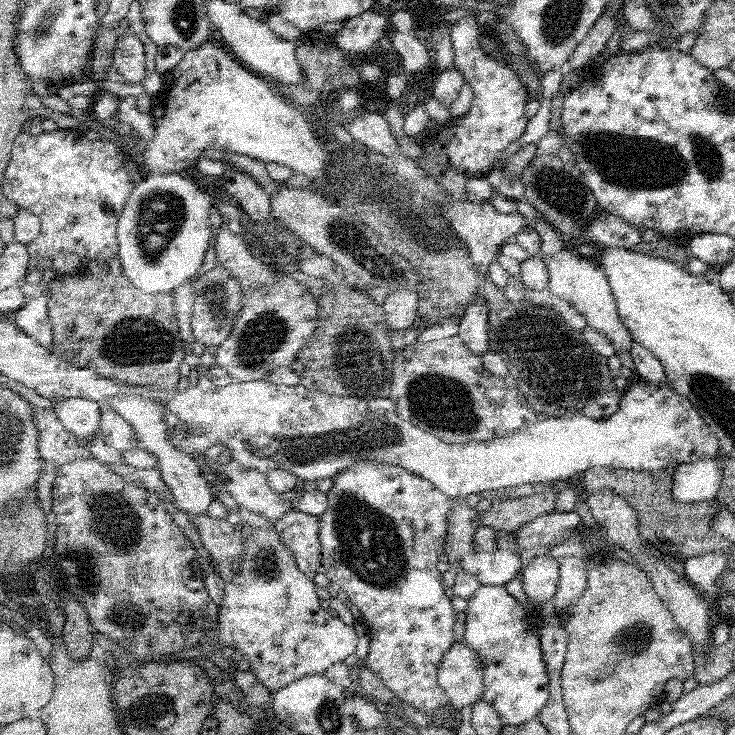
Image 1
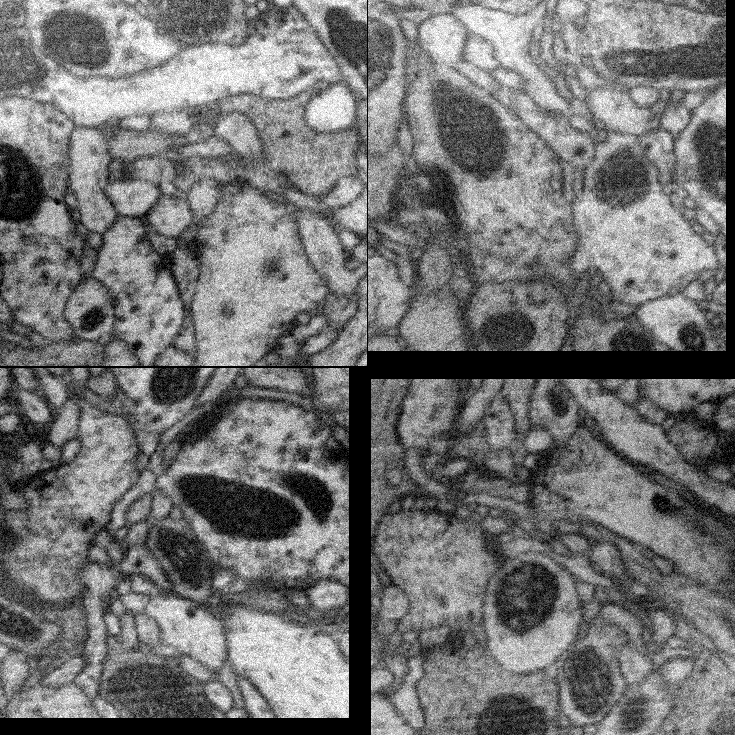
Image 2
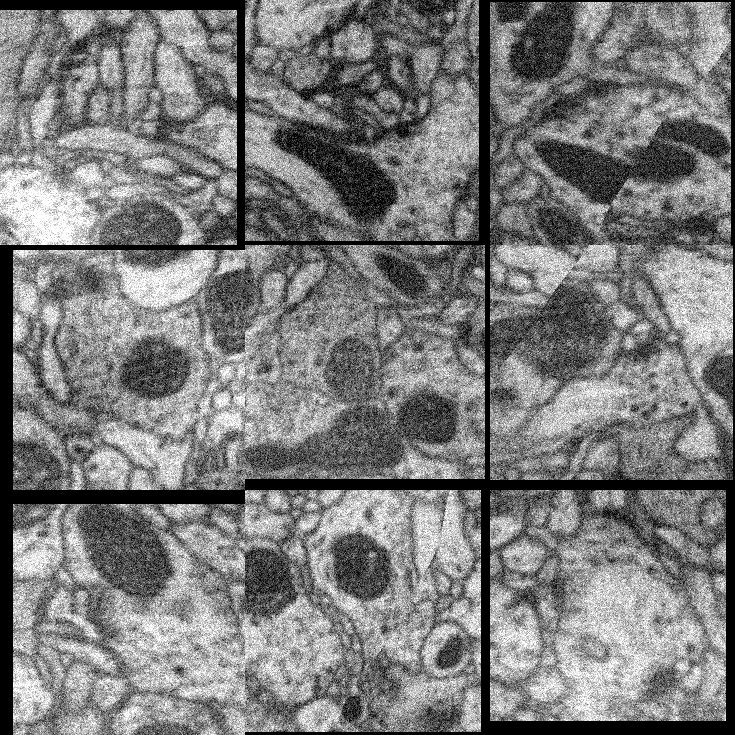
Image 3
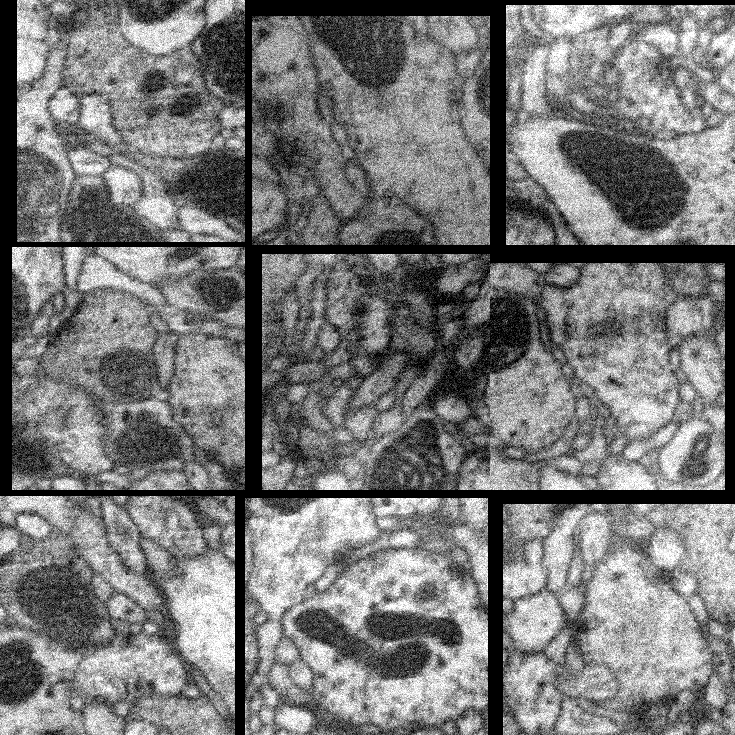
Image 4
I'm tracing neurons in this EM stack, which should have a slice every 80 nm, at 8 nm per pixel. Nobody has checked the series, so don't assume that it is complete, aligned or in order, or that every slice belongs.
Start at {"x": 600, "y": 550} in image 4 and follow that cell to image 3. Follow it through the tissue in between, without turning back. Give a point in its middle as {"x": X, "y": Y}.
{"x": 563, "y": 522}

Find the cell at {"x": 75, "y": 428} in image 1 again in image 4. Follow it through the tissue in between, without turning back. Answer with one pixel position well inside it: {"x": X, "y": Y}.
{"x": 125, "y": 186}

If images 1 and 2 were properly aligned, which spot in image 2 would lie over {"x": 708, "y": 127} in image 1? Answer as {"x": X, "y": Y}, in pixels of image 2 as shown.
{"x": 321, "y": 477}

